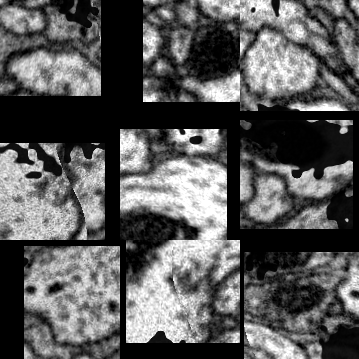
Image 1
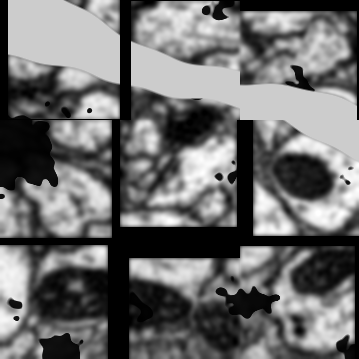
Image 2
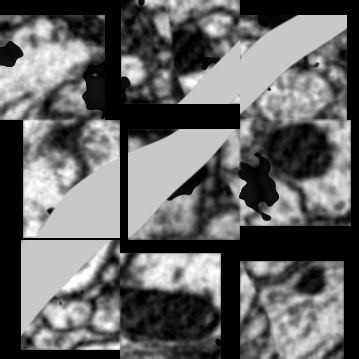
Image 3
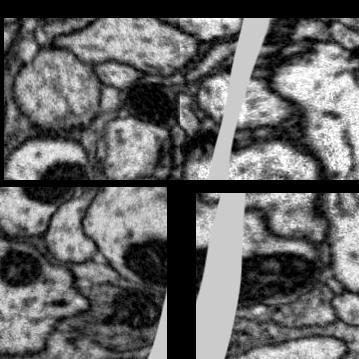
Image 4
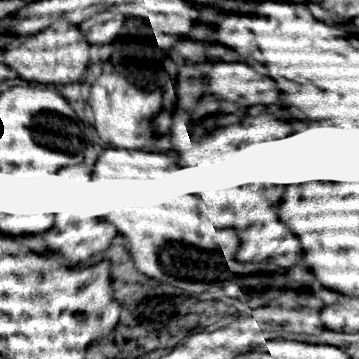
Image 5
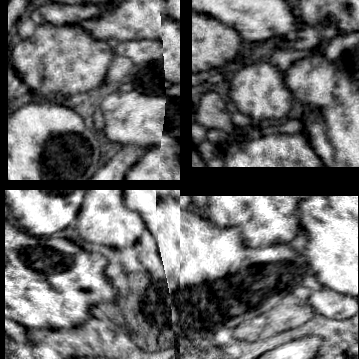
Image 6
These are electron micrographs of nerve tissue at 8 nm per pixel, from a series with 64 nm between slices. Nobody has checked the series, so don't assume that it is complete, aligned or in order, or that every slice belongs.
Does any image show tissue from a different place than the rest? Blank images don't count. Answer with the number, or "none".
none

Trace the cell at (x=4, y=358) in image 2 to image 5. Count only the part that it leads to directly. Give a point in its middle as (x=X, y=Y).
(x=350, y=315)

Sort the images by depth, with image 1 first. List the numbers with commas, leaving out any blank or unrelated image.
1, 5, 3, 4, 6, 2

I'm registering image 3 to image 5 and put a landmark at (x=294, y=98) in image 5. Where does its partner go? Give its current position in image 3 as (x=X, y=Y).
(x=36, y=110)

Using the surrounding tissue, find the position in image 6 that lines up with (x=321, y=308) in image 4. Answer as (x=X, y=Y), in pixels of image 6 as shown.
(x=301, y=305)

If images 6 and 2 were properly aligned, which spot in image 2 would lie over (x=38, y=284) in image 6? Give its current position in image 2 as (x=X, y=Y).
(x=319, y=307)

